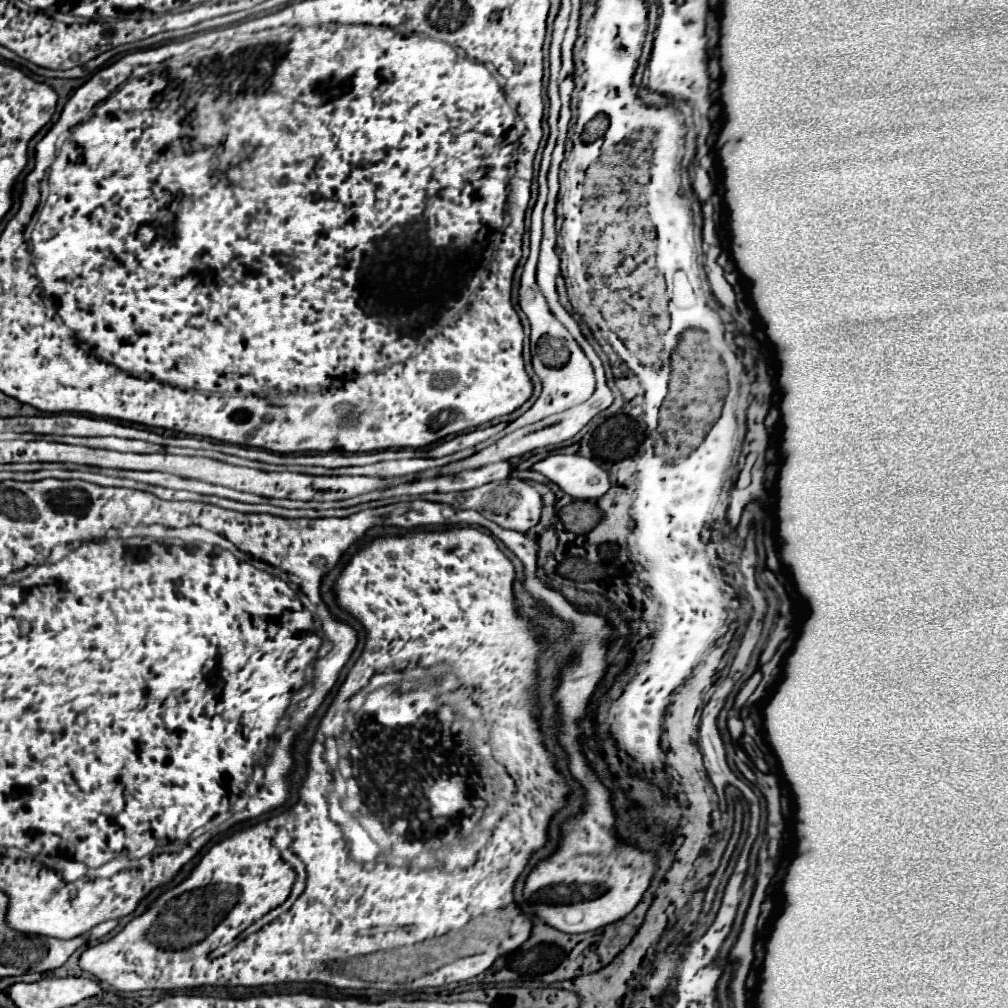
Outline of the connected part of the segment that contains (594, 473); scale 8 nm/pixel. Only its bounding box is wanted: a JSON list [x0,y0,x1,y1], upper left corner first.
[531,453,611,500]

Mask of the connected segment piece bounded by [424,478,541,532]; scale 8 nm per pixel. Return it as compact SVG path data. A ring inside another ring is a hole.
M509 478L501 484L487 484L481 488L473 488L469 492L457 492L457 494L455 492L451 492L451 494L430 493L424 495L424 500L436 503L443 502L443 504L449 504L449 506L461 508L461 510L475 510L481 516L499 524L501 528L517 530L517 532L527 532L541 518L541 496L539 496L539 492L533 486L529 486L527 482L515 480L515 478Z

